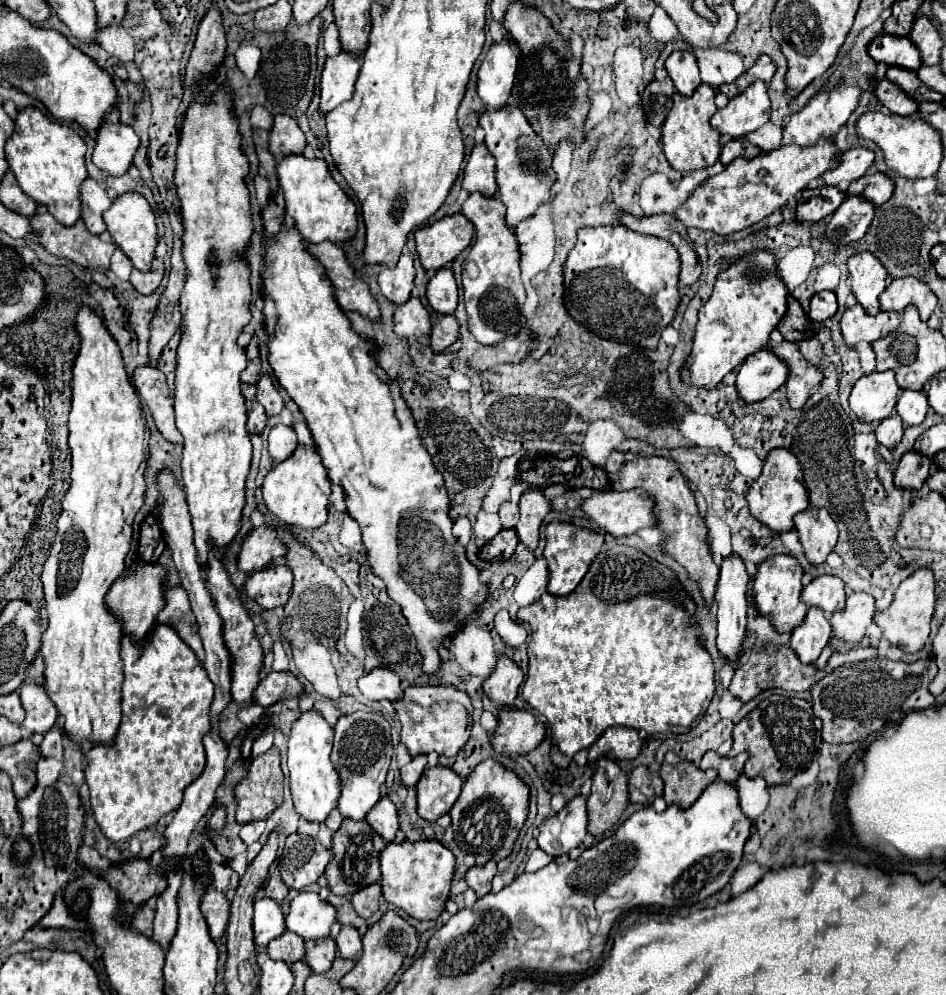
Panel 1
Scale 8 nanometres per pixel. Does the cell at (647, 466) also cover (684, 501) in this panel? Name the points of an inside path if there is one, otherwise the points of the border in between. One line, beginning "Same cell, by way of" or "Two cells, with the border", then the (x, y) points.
Same cell, by way of (665, 487)

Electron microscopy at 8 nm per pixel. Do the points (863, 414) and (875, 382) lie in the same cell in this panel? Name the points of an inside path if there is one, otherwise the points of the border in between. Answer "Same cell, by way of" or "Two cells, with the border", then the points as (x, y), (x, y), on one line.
Same cell, by way of (877, 398)

